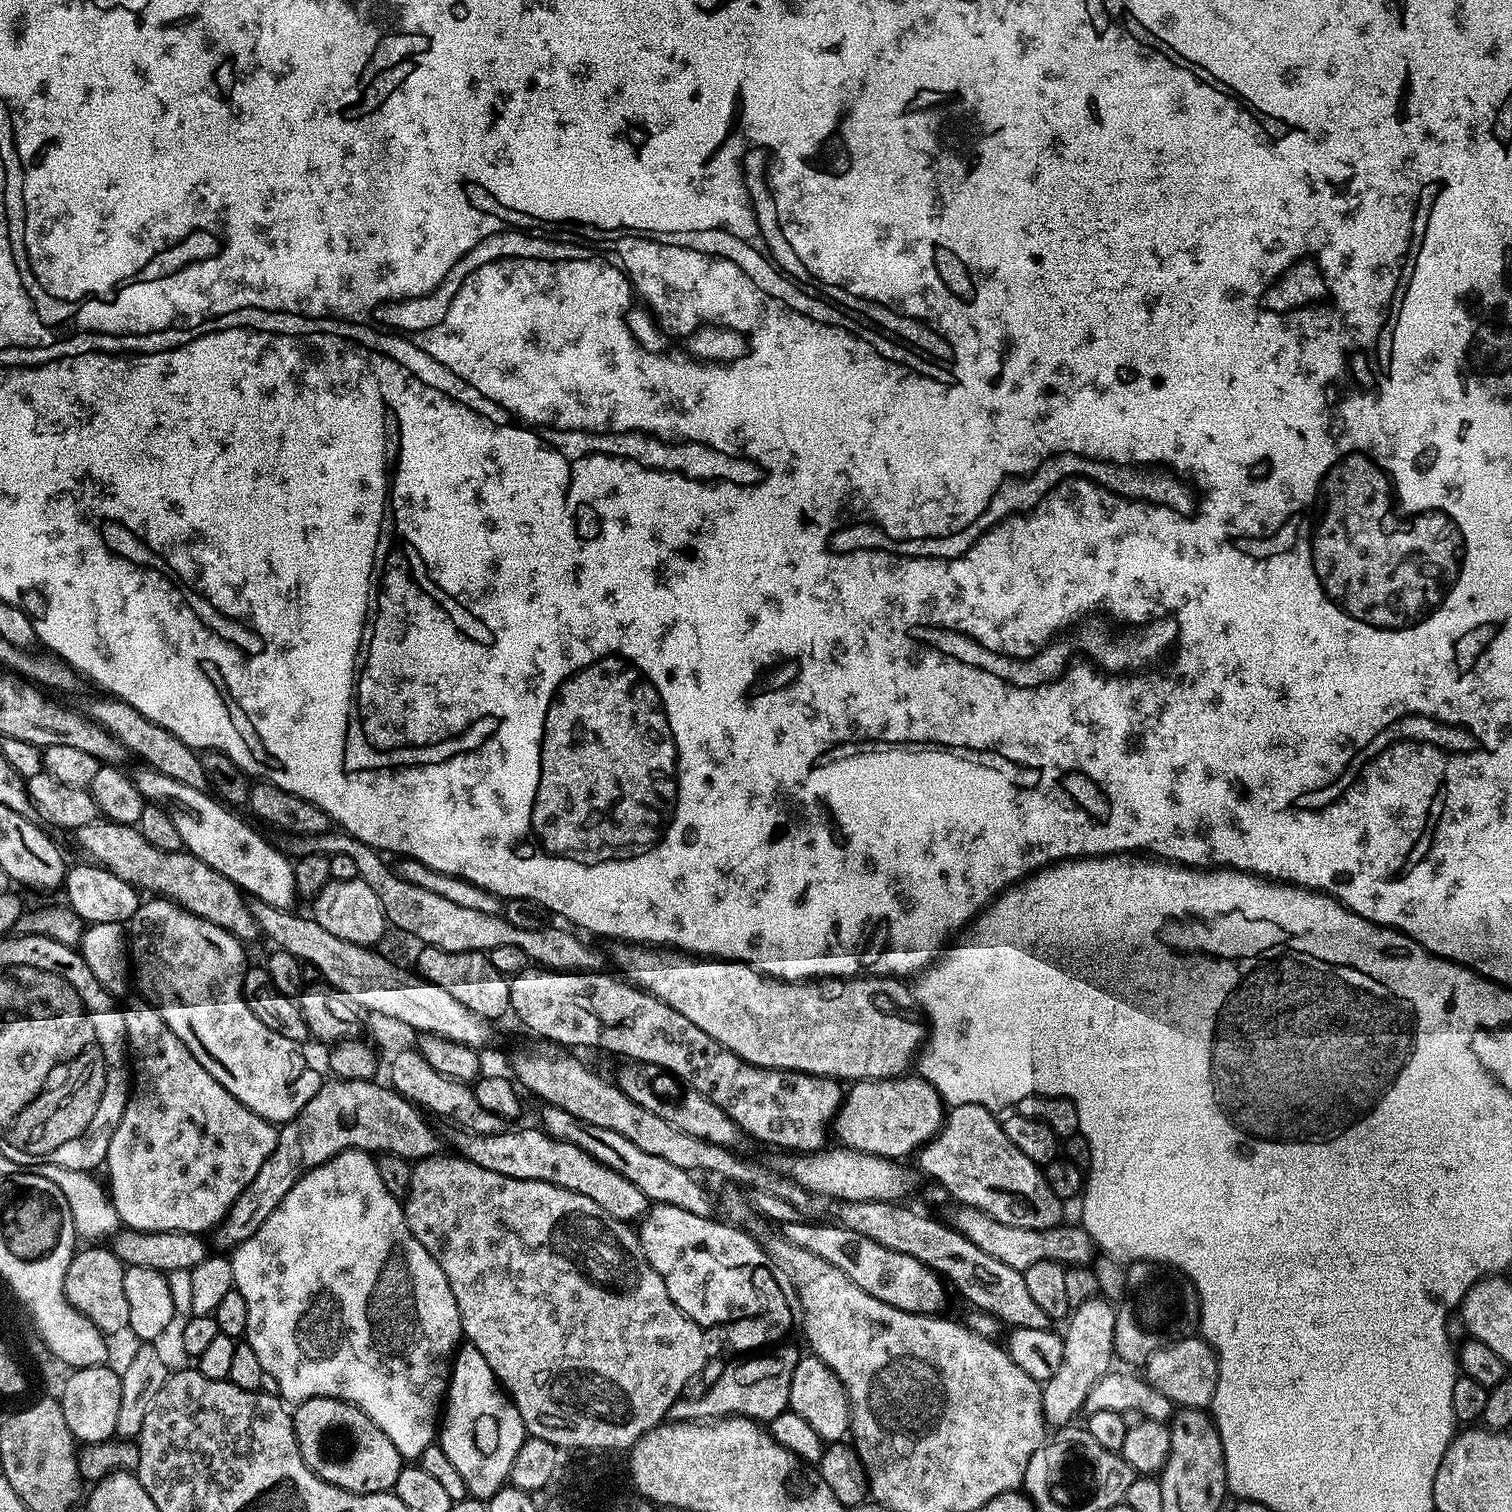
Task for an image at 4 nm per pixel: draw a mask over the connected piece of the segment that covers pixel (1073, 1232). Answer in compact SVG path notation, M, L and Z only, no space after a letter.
M957 1207L954 1227L961 1232L968 1241L978 1250L998 1258L998 1262L1006 1262L1006 1266L1021 1270L1034 1266L1043 1260L1053 1260L1056 1264L1065 1266L1088 1266L1094 1259L1094 1241L1083 1227L1064 1228L1057 1226L1047 1228L1043 1232L1030 1230L1029 1228L1015 1228L1009 1224L1003 1224L977 1211L976 1208Z

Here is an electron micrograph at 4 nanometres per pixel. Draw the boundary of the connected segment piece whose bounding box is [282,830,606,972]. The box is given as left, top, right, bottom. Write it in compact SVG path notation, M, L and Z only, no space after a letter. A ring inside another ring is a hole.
M329 830L321 835L287 835L282 843L284 854L293 859L306 856L337 856L346 854L353 859L357 877L362 880L382 902L385 921L400 932L421 940L421 945L447 952L482 952L490 953L494 946L518 946L522 954L533 965L550 972L598 972L606 964L606 956L595 952L588 944L583 944L575 931L564 928L545 926L538 930L517 930L504 920L503 915L478 912L458 906L439 894L431 893L428 887L416 886L410 881L401 879L389 864L382 861L380 852L368 844L354 839L343 830ZM572 931L572 932L567 932Z

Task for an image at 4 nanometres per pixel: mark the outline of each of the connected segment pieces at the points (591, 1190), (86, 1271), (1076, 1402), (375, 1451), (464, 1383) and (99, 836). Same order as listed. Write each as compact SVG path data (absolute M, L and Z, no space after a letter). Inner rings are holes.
M524 1128L521 1132L505 1130L493 1136L473 1136L463 1130L453 1131L452 1144L463 1159L482 1166L482 1170L494 1170L494 1174L506 1174L506 1178L548 1182L598 1202L606 1214L615 1220L639 1221L647 1215L650 1201L638 1186L606 1165L590 1158L576 1146L565 1140L555 1140L547 1132L536 1128Z
M84 1246L73 1255L64 1279L64 1294L70 1306L81 1312L100 1332L124 1332L128 1327L130 1306L122 1290L126 1265L108 1246Z
M1103 1298L1086 1300L1082 1305L1073 1307L1066 1321L1067 1330L1064 1330L1063 1360L1054 1378L1045 1381L1042 1388L1043 1414L1047 1425L1058 1426L1057 1428L1069 1425L1078 1411L1082 1412L1085 1400L1090 1390L1104 1376L1111 1373L1112 1360L1115 1361L1115 1340L1116 1340L1116 1311L1117 1309Z
M310 1398L295 1409L292 1425L296 1431L296 1445L306 1466L318 1478L347 1492L387 1492L395 1489L402 1467L402 1457L374 1426L372 1419L345 1400Z
M461 1343L450 1365L438 1443L446 1458L450 1458L454 1470L462 1474L462 1482L466 1482L471 1499L487 1502L500 1493L500 1489L509 1483L514 1458L518 1458L525 1439L522 1418L490 1370L490 1362L486 1362L472 1344Z
M103 818L92 820L89 825L78 826L74 838L85 861L104 868L141 893L148 892L144 894L170 900L190 914L226 930L241 942L257 939L256 923L240 889L234 882L218 874L218 870L206 866L206 862L197 856L191 856L187 850L163 852L142 838L139 827L115 824Z

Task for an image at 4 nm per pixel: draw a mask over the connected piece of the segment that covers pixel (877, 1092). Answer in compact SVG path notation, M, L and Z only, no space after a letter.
M906 1074L894 1080L857 1080L847 1089L840 1109L836 1112L836 1119L830 1128L837 1136L839 1143L845 1148L852 1148L856 1152L865 1152L875 1156L885 1156L888 1160L899 1161L900 1156L919 1153L920 1149L940 1133L944 1127L946 1105L936 1092L936 1087L916 1074Z

